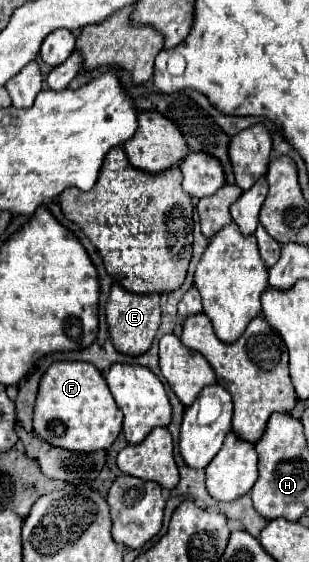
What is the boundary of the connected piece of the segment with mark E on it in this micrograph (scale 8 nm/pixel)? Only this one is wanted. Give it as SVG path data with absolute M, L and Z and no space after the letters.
M114 284L106 302L106 318L114 348L128 356L144 354L160 326L160 294L134 294L124 290L120 284Z

